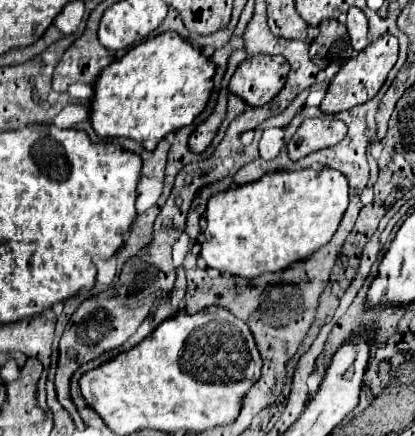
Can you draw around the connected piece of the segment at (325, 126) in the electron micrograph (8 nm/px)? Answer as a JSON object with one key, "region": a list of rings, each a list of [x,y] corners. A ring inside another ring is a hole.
{"region":[[[309,118],[303,120],[291,142],[287,144],[287,152],[291,160],[301,160],[303,156],[335,146],[347,136],[347,124],[335,118]]]}

